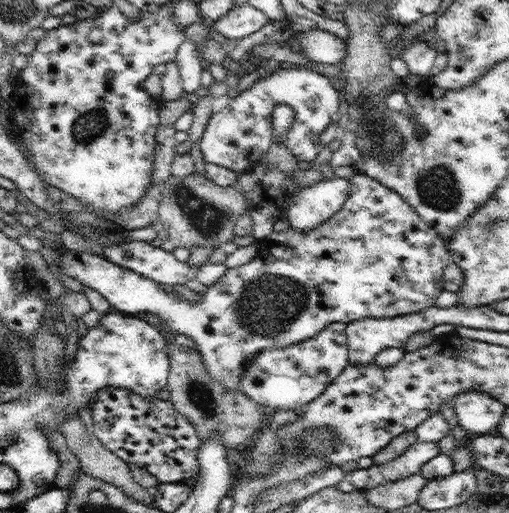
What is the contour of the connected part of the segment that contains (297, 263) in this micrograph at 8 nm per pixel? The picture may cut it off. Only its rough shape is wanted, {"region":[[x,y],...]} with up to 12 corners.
{"region":[[349,180],[198,304],[86,251],[61,271],[195,340],[229,390],[331,323],[436,306],[452,261],[391,188]]}

